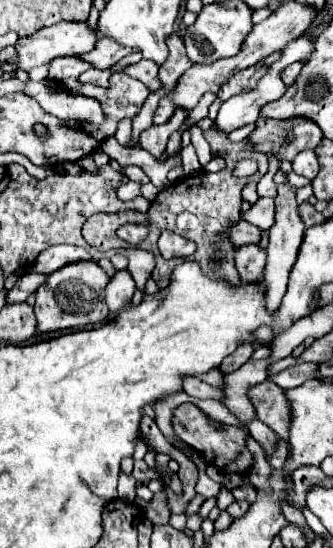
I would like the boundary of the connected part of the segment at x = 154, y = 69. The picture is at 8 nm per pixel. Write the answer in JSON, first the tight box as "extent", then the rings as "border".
{"extent":[124,59,160,91],"border":[[[142,59],[140,63],[134,63],[134,65],[128,65],[124,69],[124,73],[128,73],[130,77],[134,79],[140,79],[144,85],[148,85],[152,91],[154,89],[160,89],[160,79],[158,79],[158,65],[156,63],[150,63],[146,59]]]}

